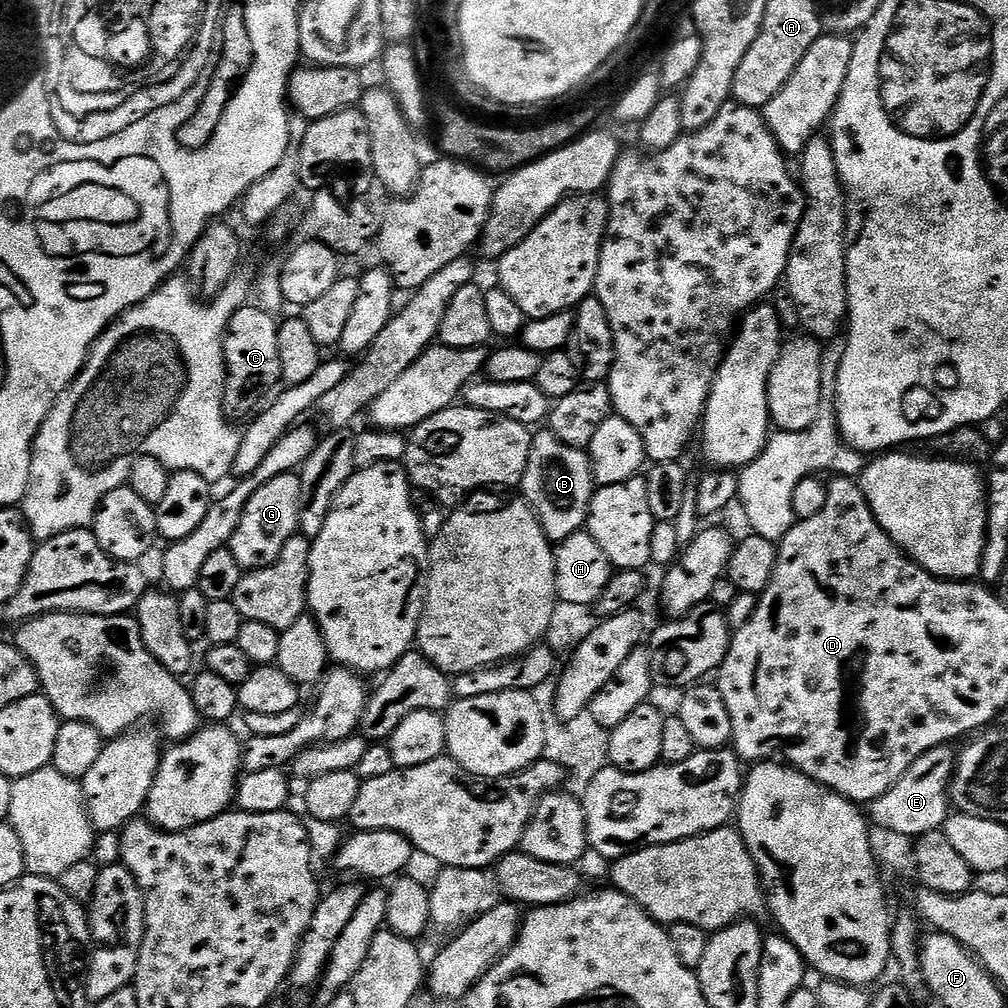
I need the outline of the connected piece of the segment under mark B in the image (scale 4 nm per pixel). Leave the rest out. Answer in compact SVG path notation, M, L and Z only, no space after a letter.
M540 431L533 435L530 458L519 487L524 488L523 499L536 513L548 539L559 542L587 525L592 493L598 485L592 476L592 464L585 449L566 446L566 442L562 442L554 433Z

